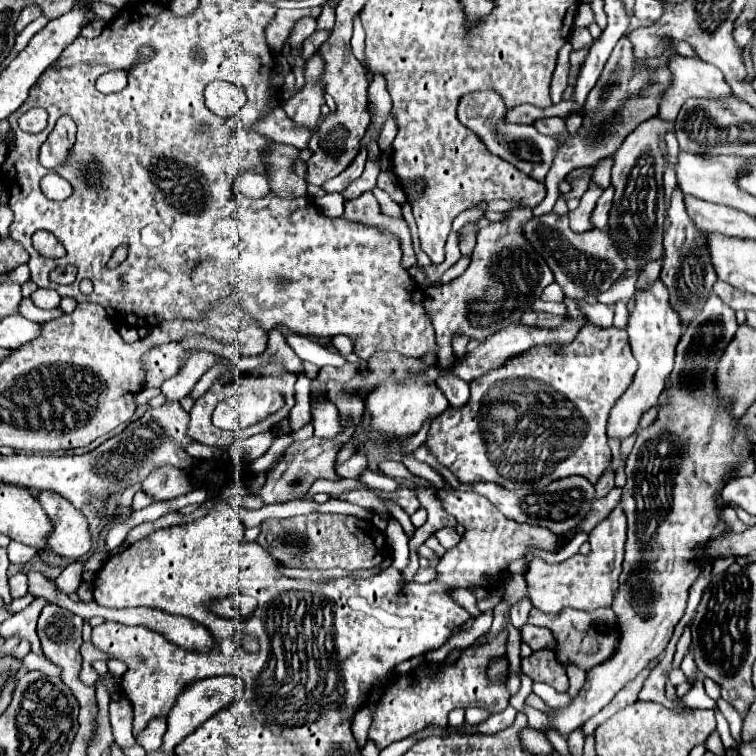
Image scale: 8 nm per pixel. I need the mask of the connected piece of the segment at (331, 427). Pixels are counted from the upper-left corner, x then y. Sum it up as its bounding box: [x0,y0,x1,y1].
[311,396,343,440]

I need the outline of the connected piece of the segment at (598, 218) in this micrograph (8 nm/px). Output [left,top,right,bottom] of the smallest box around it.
[592,186,614,228]

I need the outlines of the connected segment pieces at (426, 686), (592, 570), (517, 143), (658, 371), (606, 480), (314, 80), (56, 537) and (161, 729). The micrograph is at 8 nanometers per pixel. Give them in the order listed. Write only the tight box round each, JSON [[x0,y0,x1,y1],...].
[[368,612,510,748],[526,504,626,612],[458,92,560,182],[606,280,682,440],[594,468,614,498],[284,52,324,132],[38,490,92,560],[136,717,167,750]]

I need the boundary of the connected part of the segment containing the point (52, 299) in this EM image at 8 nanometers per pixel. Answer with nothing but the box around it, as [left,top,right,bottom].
[30,288,60,310]

